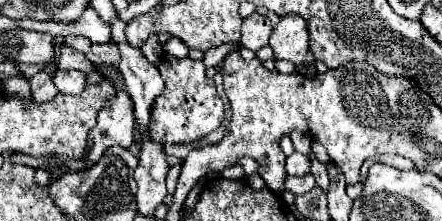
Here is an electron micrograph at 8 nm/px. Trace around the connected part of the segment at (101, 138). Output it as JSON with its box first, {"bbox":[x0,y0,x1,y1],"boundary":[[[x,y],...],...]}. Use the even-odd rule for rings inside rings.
{"bbox":[88,89,134,163],"boundary":[[[118,89],[116,95],[108,99],[108,107],[100,111],[96,127],[88,133],[88,139],[92,139],[92,147],[88,147],[88,161],[96,163],[112,145],[130,147],[134,143],[134,127],[132,99],[126,91]]]}

